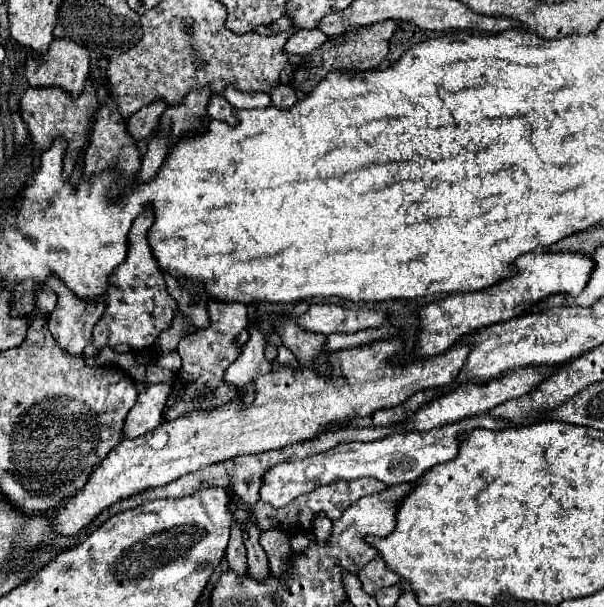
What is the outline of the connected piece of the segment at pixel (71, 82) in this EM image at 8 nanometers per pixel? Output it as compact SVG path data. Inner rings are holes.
M55 39L41 59L27 59L25 79L31 87L59 87L77 97L89 77L89 53L85 47Z

